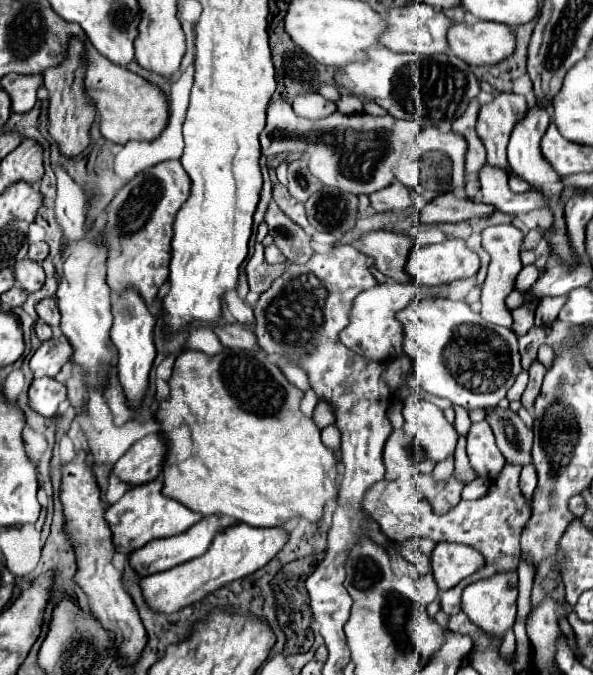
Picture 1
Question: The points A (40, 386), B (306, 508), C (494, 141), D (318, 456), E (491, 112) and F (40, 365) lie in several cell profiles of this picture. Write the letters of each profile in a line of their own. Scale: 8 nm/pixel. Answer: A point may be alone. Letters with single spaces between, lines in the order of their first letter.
A
B D
C E
F

